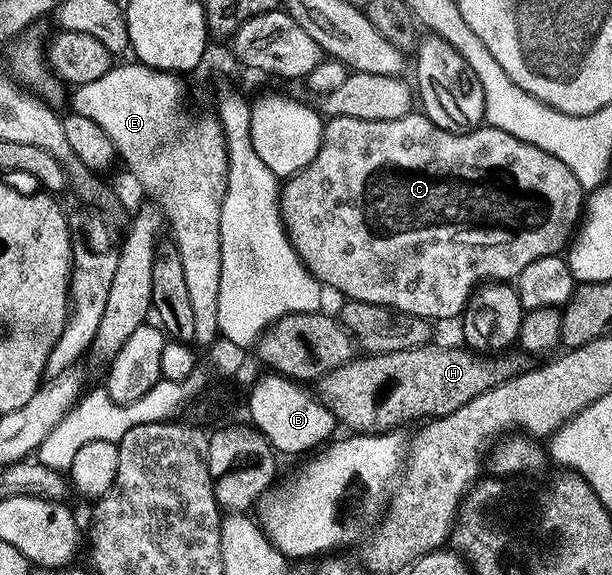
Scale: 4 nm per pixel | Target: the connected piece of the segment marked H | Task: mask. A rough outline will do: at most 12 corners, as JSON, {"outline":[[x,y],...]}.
{"outline":[[429,343],[319,378],[354,433],[452,414],[508,380],[514,353]]}

